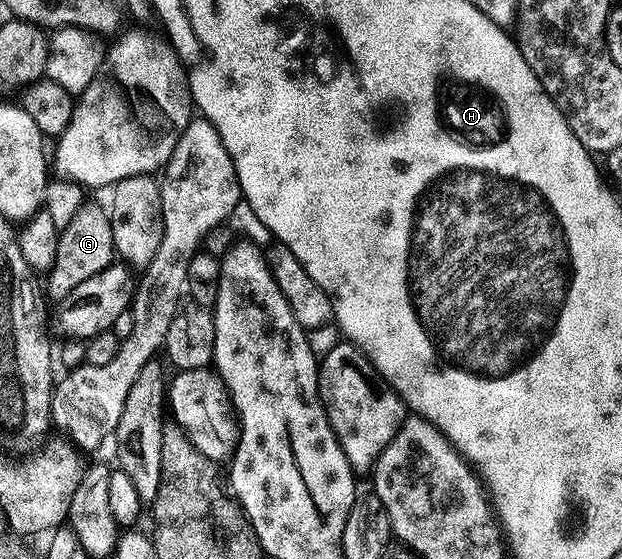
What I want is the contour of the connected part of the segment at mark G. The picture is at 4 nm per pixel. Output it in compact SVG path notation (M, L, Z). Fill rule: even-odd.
M84 204L77 212L77 216L73 216L73 220L62 230L59 235L55 259L51 262L50 270L46 271L47 294L56 304L62 303L67 299L73 292L73 288L77 288L77 284L85 284L85 280L89 280L89 276L97 276L97 272L101 272L106 266L112 265L116 261L113 228L111 227L108 211L106 209L95 211L90 206L89 204Z

